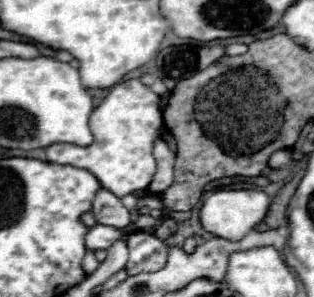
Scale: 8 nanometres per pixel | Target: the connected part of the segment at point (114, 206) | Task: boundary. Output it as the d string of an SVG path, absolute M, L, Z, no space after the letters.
M108 189L98 191L98 195L94 199L92 213L94 213L96 221L102 223L102 225L112 225L112 227L118 227L118 229L126 229L126 227L132 225L132 213Z

